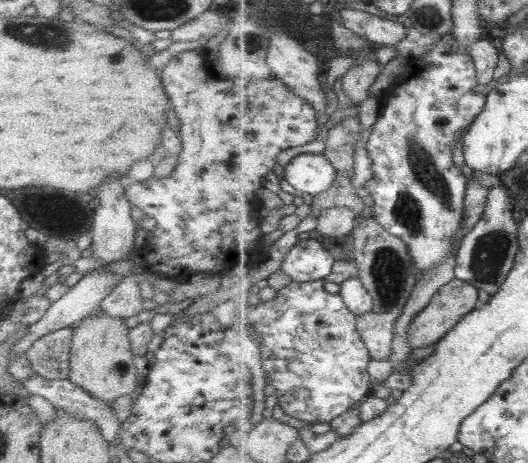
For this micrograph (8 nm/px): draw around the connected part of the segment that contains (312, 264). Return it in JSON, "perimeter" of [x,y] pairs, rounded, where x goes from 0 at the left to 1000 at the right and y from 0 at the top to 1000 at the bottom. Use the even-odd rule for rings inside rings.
{"perimeter":[[[566,516],[534,562],[532,585],[563,611],[619,603],[636,570],[608,521]]]}

